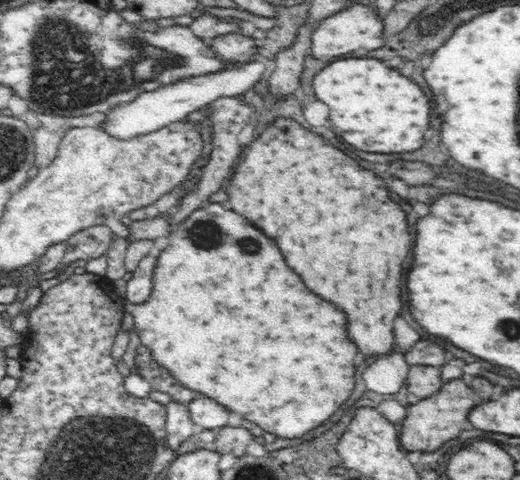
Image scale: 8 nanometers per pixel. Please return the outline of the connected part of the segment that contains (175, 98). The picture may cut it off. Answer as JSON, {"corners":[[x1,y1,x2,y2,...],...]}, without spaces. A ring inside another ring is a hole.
{"corners":[[250,60,248,63,234,65,232,68,226,68,220,72,180,78,178,82,162,84,156,90,142,92,134,100,112,108,106,113,104,128,118,140,131,140,132,137,150,134,170,123,183,120,191,112,200,111,214,99,242,95,250,86,260,82,260,78,264,77,264,72,266,72,266,68,263,62]]}

